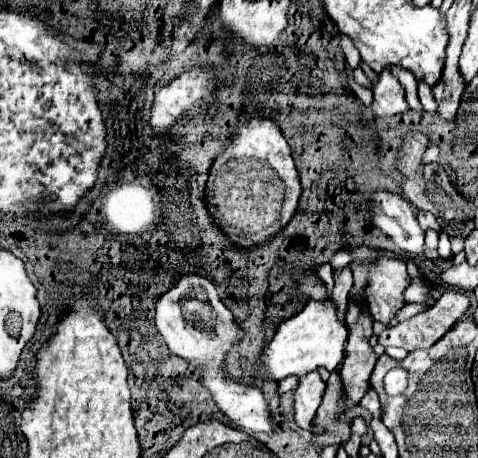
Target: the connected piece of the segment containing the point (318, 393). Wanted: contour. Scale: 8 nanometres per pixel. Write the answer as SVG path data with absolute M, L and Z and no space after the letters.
M317 371L301 377L295 389L295 421L301 429L311 429L311 421L315 419L325 395L325 387L327 385L321 381Z

